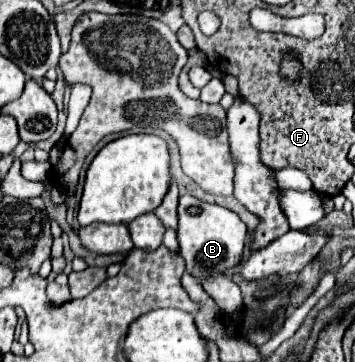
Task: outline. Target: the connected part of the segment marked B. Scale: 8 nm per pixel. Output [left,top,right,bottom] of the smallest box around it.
[178,194,246,278]

